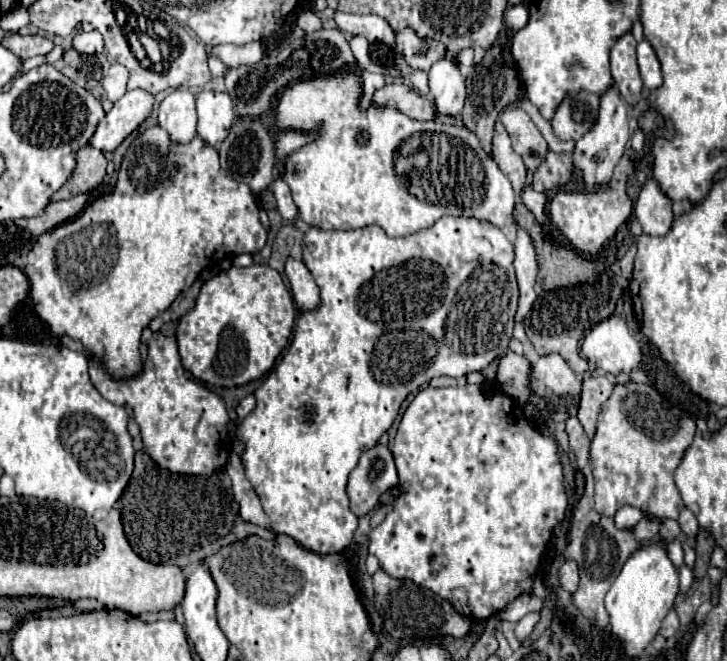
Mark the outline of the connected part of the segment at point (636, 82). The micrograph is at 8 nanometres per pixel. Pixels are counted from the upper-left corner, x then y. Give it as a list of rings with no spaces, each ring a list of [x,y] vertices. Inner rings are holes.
[[[632,33],[622,35],[610,49],[610,65],[614,85],[618,87],[622,99],[630,105],[636,105],[642,93],[642,79],[636,65],[636,39]]]

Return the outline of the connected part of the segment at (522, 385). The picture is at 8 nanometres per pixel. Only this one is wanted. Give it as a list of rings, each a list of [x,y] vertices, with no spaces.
[[[506,353],[500,361],[496,375],[498,389],[504,389],[504,393],[510,395],[516,403],[526,403],[532,397],[530,365],[532,363],[526,357],[516,353]]]

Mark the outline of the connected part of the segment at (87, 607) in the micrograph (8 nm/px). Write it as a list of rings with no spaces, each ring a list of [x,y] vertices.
[[[80,599],[72,602],[73,607],[80,612],[90,612],[102,610],[104,607],[93,599]]]

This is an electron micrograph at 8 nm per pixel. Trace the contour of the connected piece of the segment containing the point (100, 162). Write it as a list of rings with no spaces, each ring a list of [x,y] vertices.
[[[86,145],[76,153],[74,173],[70,175],[66,185],[62,185],[62,189],[58,189],[52,195],[52,201],[64,201],[64,199],[76,197],[78,193],[90,193],[96,185],[102,183],[104,175],[106,175],[104,153]]]

